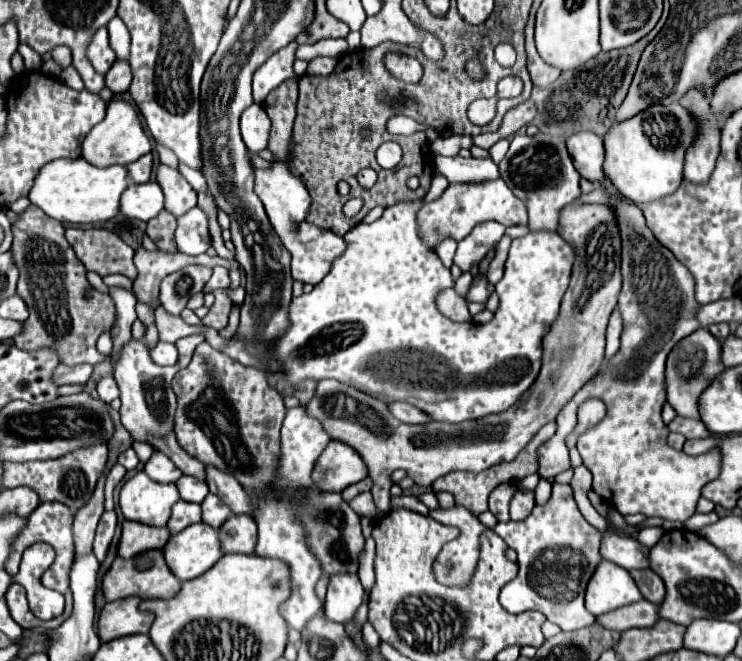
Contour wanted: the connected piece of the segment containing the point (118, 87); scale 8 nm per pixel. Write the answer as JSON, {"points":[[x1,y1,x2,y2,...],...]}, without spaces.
{"points":[[116,61,112,65,112,69,104,75,104,81,106,81,106,87,118,95,118,93,126,93,128,87,130,87,130,81,132,81,132,69,126,61]]}

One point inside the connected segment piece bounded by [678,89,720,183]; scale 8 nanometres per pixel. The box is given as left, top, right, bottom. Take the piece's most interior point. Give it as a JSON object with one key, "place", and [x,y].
{"place":[700,159]}

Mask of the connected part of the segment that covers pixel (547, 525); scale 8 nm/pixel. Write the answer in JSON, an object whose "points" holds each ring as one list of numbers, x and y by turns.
{"points":[[552,483,552,495,544,505,534,505,524,521,498,523,494,531,508,547,516,549,520,565,518,577,500,593,500,603,506,611,522,613,536,609,562,631,576,631,596,621,596,617,584,607,584,591,602,559,598,551,602,533,582,517,570,485]]}

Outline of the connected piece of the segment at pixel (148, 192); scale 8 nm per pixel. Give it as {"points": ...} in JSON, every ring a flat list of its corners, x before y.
{"points":[[156,181,144,185,128,185,128,191,120,197,120,213,130,219,150,221,164,207,164,193]]}

